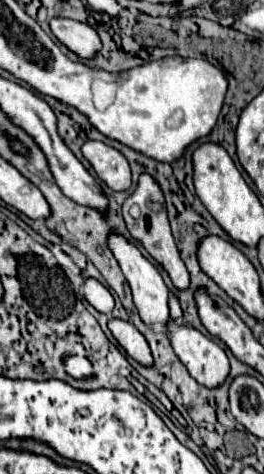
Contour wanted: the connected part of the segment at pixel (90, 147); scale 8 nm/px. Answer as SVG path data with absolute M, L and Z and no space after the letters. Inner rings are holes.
M87 141L83 147L83 157L91 163L97 177L113 191L125 191L131 185L131 169L127 159L113 147L101 141Z

